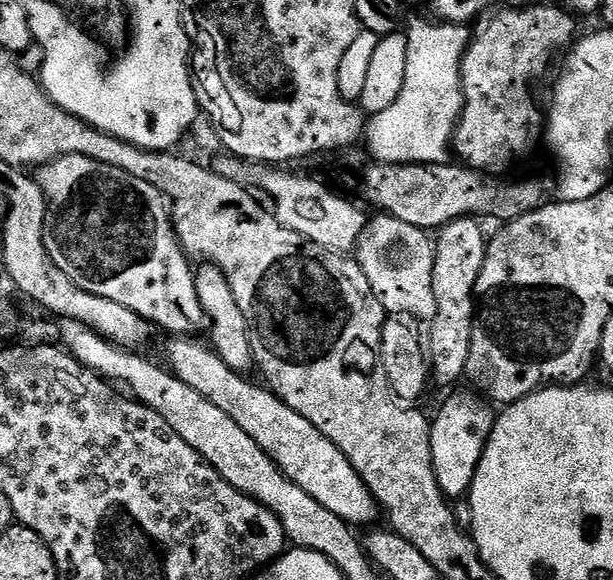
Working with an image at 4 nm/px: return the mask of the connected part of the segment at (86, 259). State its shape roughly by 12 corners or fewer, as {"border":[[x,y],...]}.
{"border":[[91,157],[44,164],[45,248],[87,293],[208,332],[173,208]]}

